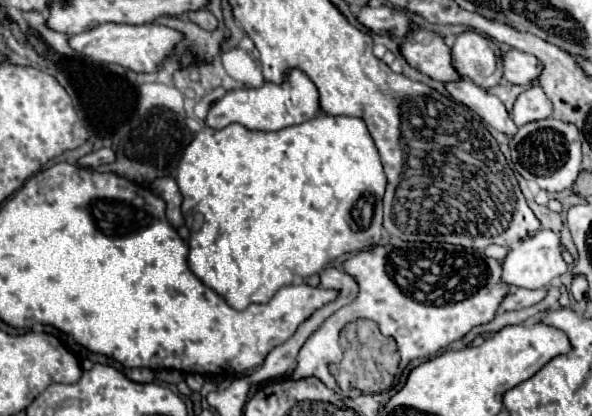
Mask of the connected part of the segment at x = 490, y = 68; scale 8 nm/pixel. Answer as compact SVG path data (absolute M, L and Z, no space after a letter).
M474 30L456 36L452 64L464 78L474 80L480 88L492 88L502 80L502 54L498 46Z

